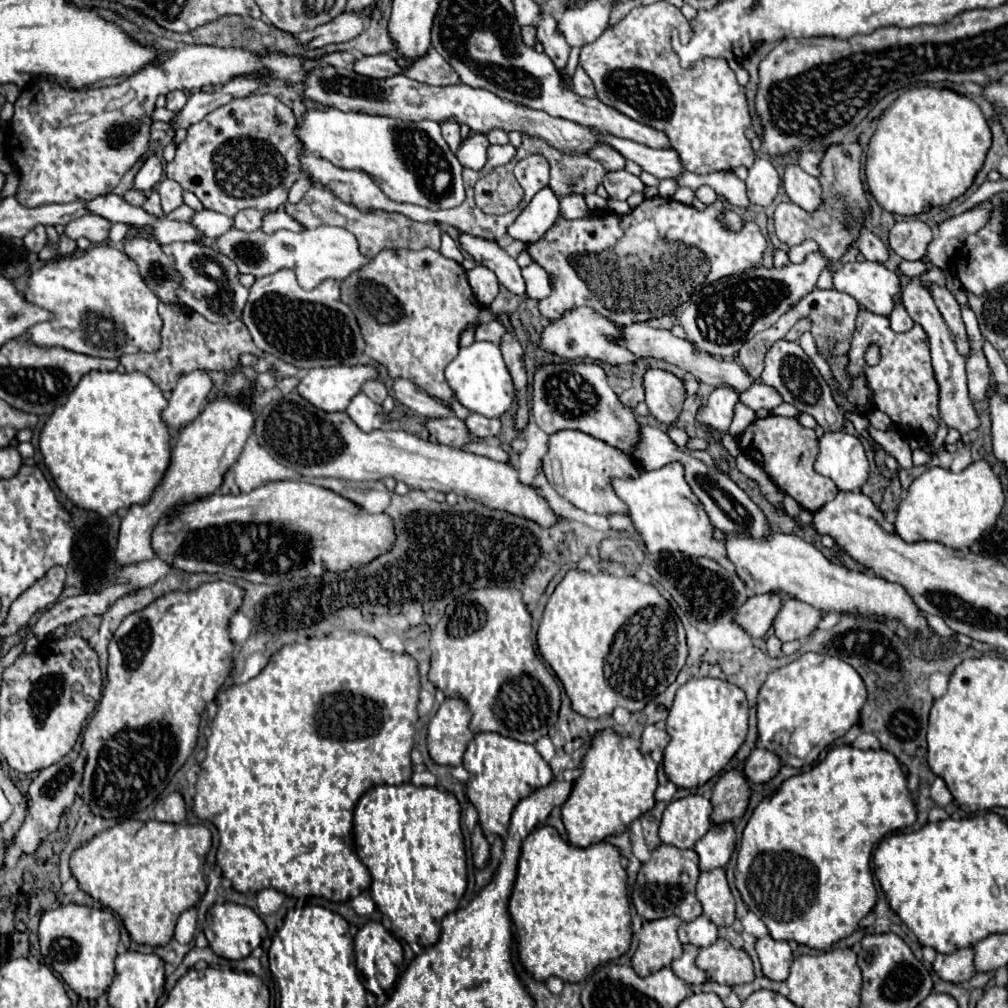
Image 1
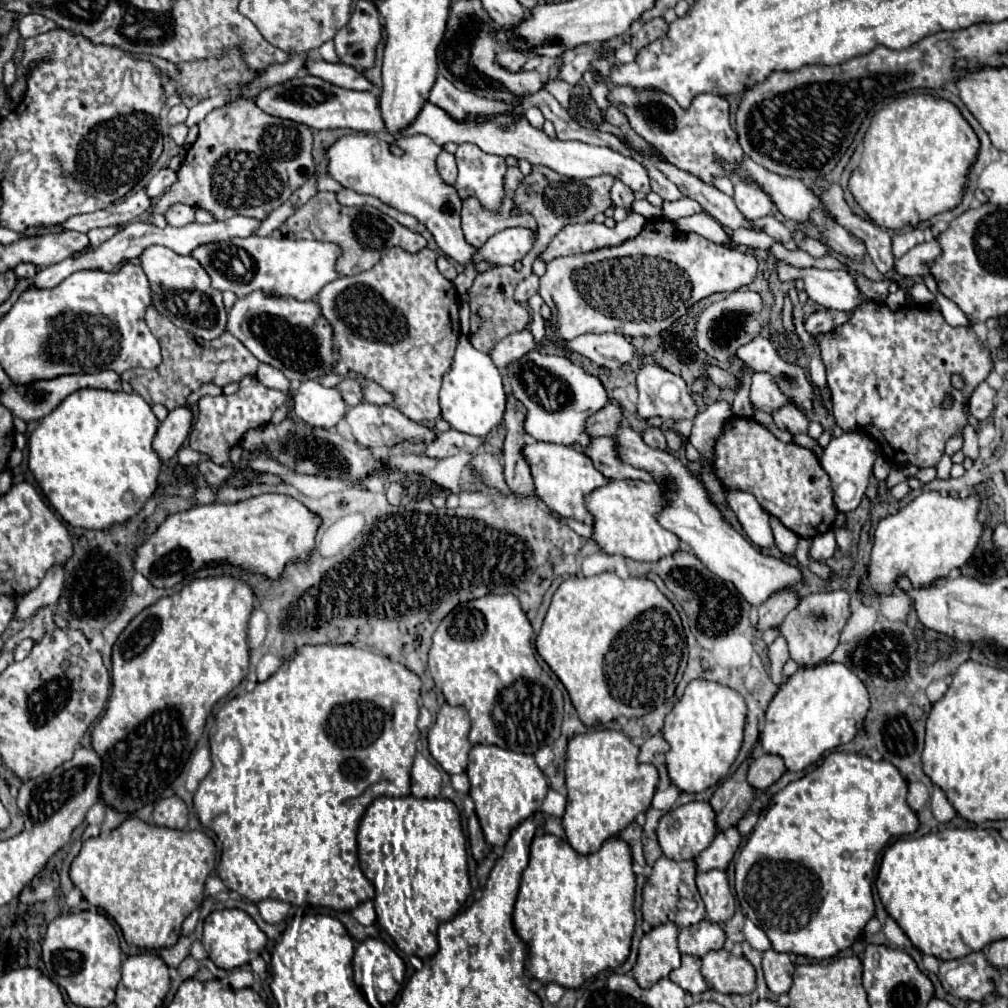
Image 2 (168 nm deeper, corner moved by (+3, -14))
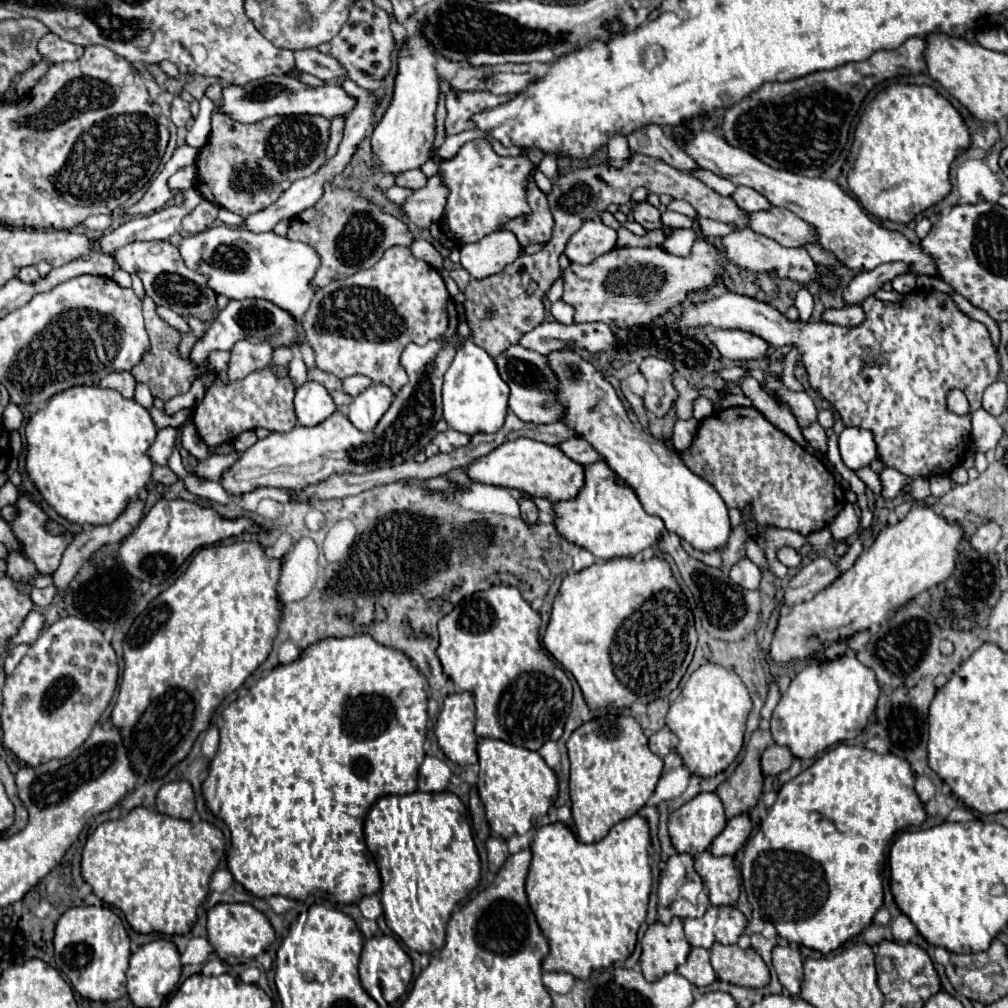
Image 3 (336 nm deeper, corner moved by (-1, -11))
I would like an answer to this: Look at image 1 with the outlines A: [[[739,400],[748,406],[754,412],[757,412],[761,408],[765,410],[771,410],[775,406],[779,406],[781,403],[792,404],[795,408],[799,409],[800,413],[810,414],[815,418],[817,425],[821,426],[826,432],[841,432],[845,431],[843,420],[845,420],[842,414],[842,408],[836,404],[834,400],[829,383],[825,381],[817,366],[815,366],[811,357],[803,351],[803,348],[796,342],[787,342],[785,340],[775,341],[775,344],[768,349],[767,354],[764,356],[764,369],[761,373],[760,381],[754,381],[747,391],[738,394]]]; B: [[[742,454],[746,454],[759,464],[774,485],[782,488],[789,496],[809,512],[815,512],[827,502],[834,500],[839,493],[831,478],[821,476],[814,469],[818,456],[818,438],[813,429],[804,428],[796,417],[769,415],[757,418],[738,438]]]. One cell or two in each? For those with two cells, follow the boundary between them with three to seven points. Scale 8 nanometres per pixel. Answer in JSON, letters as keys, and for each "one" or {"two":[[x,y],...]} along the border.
{"A":{"two":[[759,381],[771,386],[781,396],[783,402]]},"B":"one"}

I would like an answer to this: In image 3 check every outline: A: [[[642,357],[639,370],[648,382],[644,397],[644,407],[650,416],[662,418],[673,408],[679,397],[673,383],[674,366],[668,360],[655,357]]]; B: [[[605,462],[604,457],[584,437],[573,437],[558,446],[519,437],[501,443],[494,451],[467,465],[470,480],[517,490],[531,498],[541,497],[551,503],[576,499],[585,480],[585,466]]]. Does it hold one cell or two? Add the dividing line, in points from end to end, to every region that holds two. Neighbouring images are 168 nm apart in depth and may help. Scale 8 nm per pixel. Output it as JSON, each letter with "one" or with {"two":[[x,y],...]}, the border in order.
{"A":"one","B":{"two":[[556,446],[573,460],[585,465]]}}

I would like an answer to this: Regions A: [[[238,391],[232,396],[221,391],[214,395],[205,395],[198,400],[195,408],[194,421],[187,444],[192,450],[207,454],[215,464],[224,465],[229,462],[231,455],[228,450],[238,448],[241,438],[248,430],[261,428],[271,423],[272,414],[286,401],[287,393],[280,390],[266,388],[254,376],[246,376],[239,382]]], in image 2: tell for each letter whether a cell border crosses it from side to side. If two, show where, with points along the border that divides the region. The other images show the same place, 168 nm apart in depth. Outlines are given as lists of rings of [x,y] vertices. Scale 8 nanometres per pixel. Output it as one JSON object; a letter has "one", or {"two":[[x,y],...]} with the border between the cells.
{"A":"one"}

